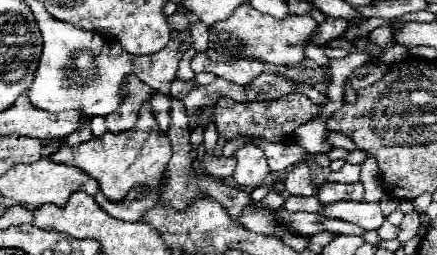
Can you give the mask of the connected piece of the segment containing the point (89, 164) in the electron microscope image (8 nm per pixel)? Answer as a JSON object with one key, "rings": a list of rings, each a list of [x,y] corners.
{"rings":[[[145,102],[131,130],[123,134],[107,132],[103,138],[91,138],[89,142],[77,148],[61,148],[57,154],[51,156],[51,160],[81,168],[85,174],[89,174],[99,182],[99,188],[103,190],[109,202],[121,202],[137,186],[143,186],[149,192],[157,192],[161,186],[161,178],[167,170],[167,164],[171,160],[171,154],[173,152],[169,136],[159,130],[155,118],[151,116],[151,104]]]}

